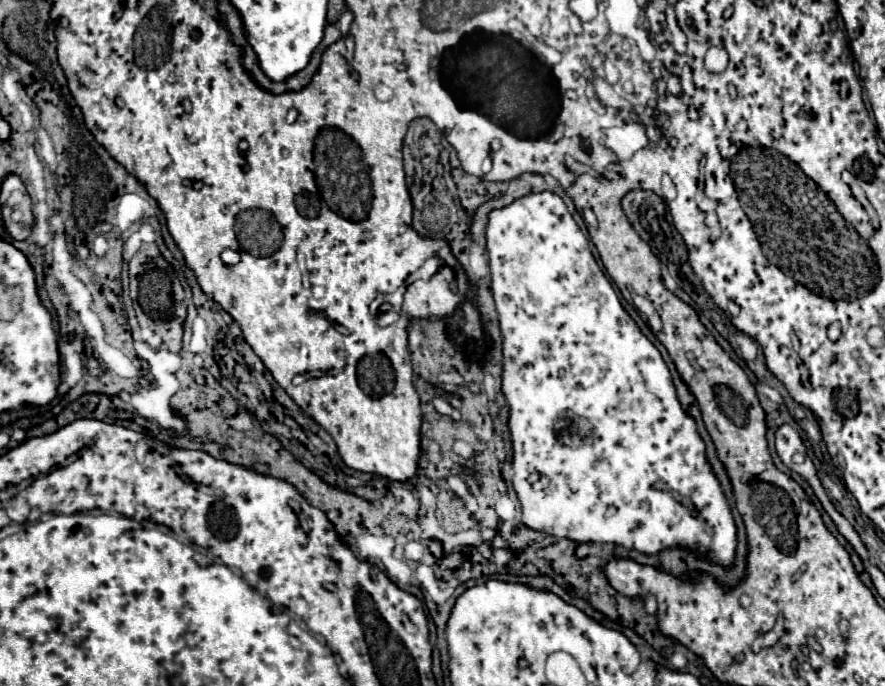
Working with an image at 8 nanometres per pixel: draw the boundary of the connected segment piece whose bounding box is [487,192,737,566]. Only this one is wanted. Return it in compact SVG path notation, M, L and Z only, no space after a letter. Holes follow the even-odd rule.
M553 192L527 194L513 204L489 214L487 222L487 256L491 268L491 290L495 296L495 306L499 312L499 324L503 334L503 392L509 402L509 430L513 442L513 486L521 500L523 524L559 538L569 538L575 542L613 542L625 548L635 548L645 554L657 554L669 546L691 546L705 550L707 558L727 566L735 556L737 528L731 510L725 502L723 490L705 460L705 444L697 434L695 420L687 416L677 400L669 368L665 366L661 352L649 342L649 338L639 330L635 320L621 306L613 286L605 278L603 270L597 266L589 242L579 230L577 222L569 214L563 200ZM563 416L559 424L559 436L555 434L555 422Z

